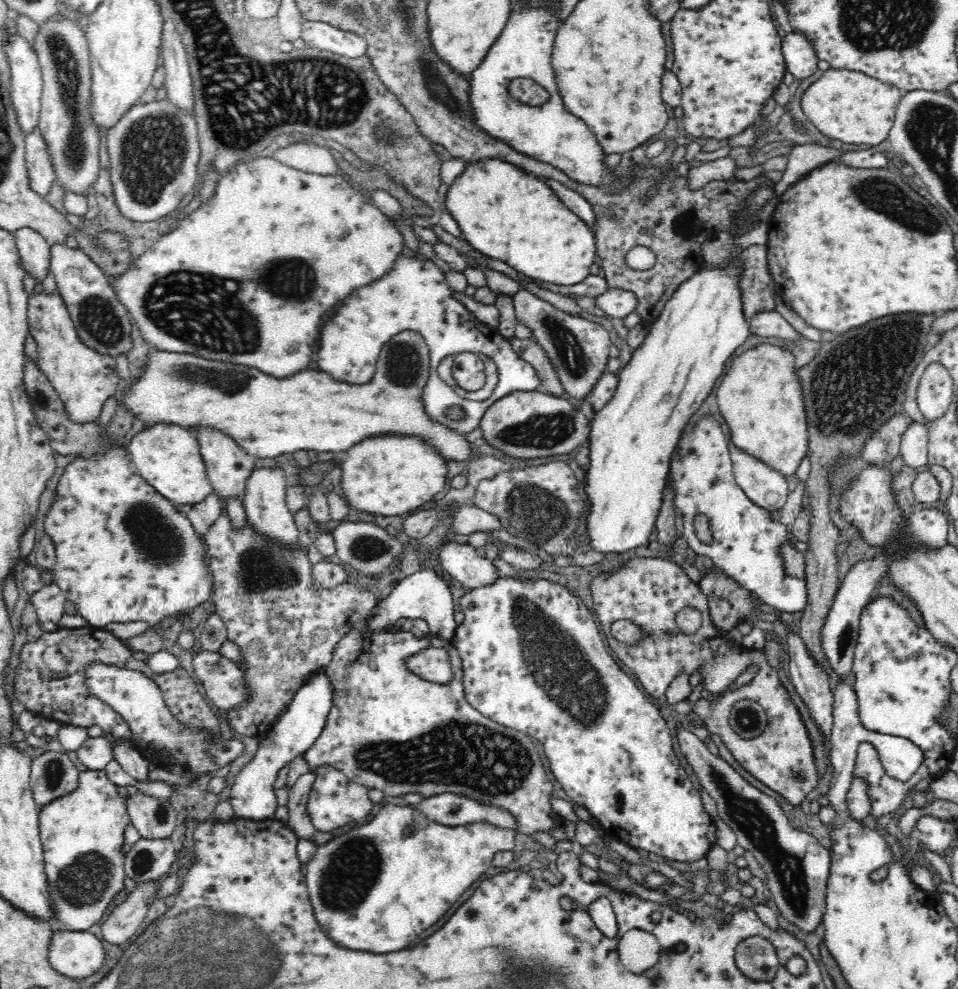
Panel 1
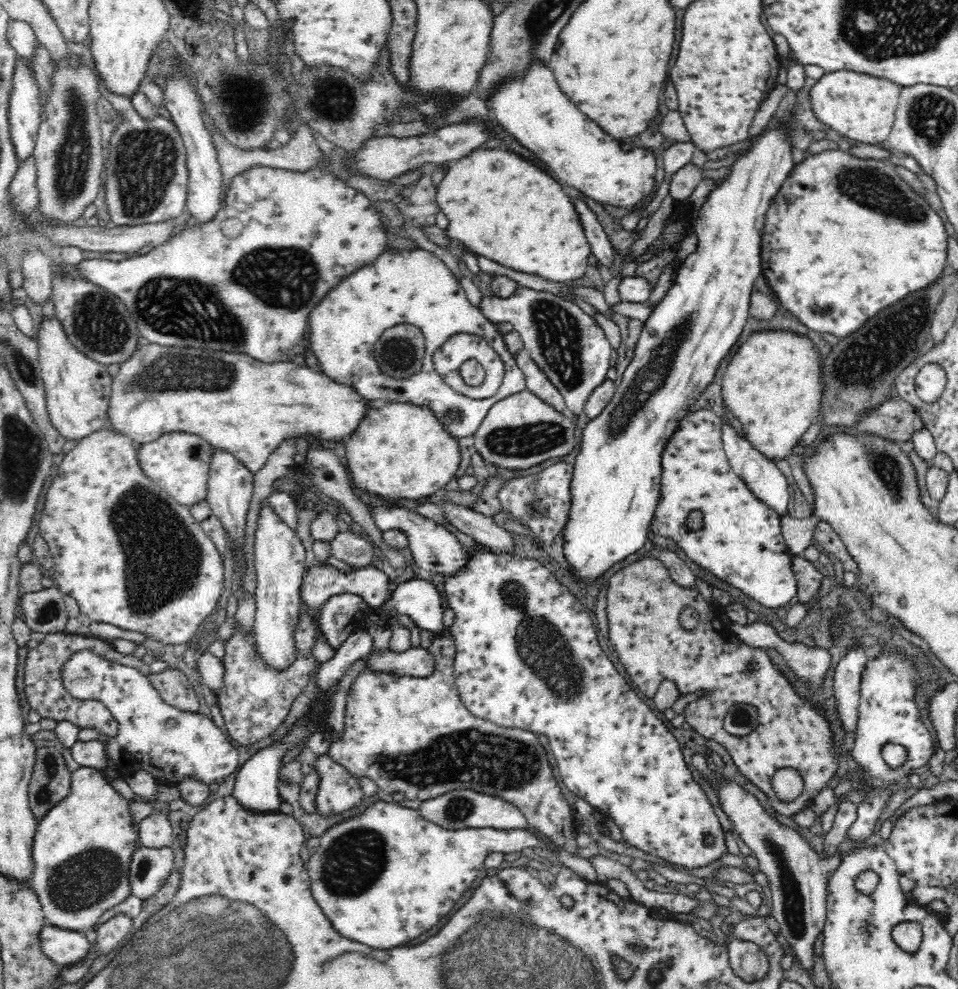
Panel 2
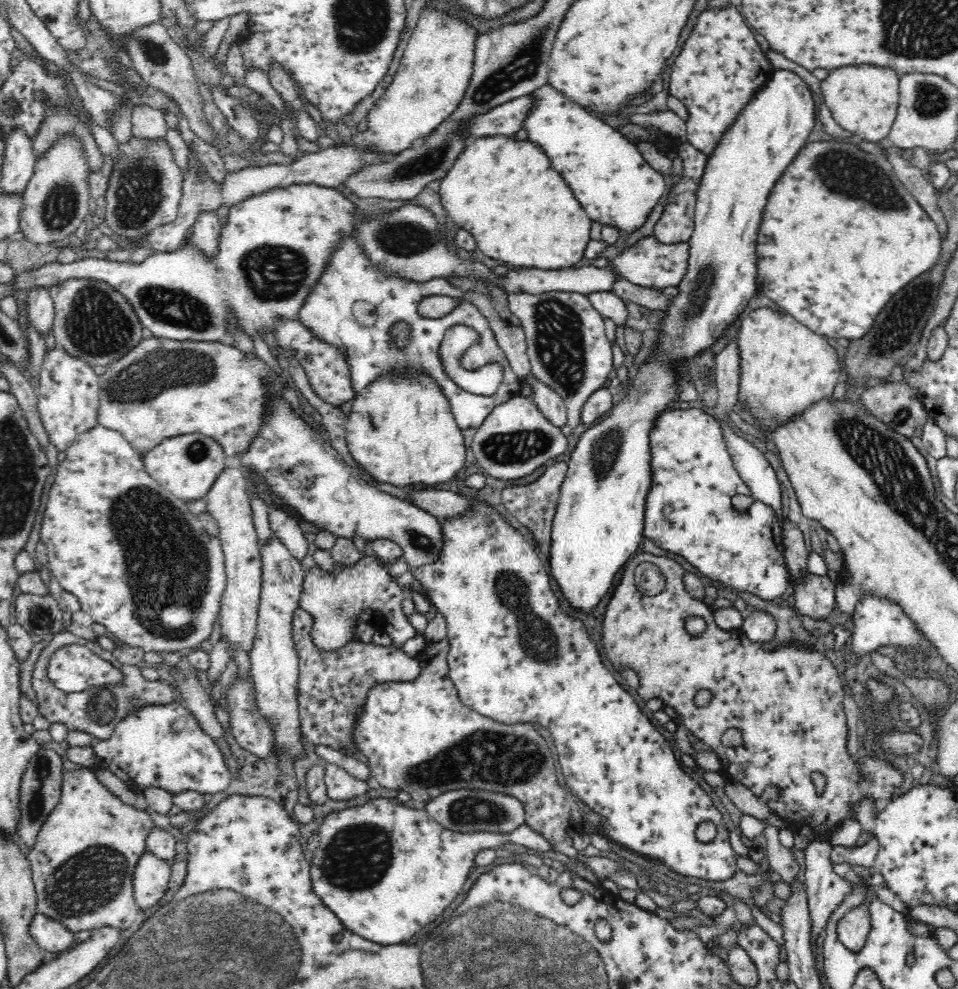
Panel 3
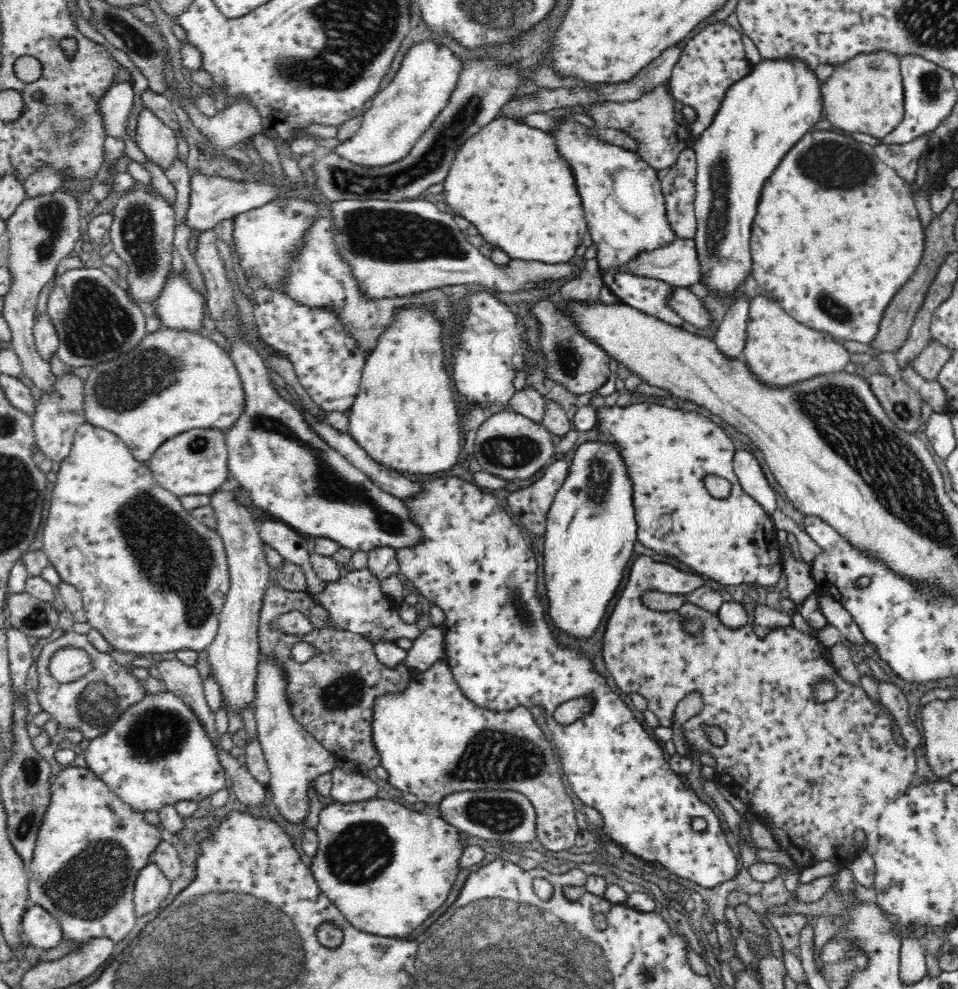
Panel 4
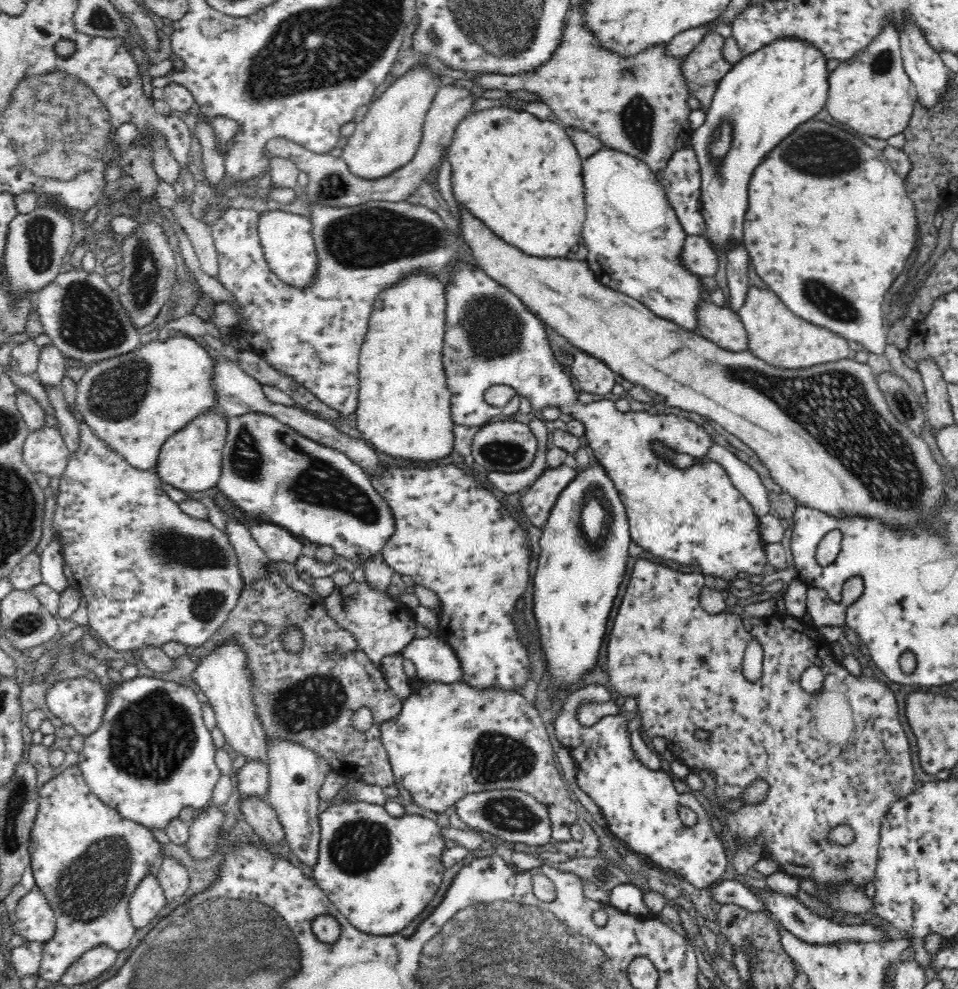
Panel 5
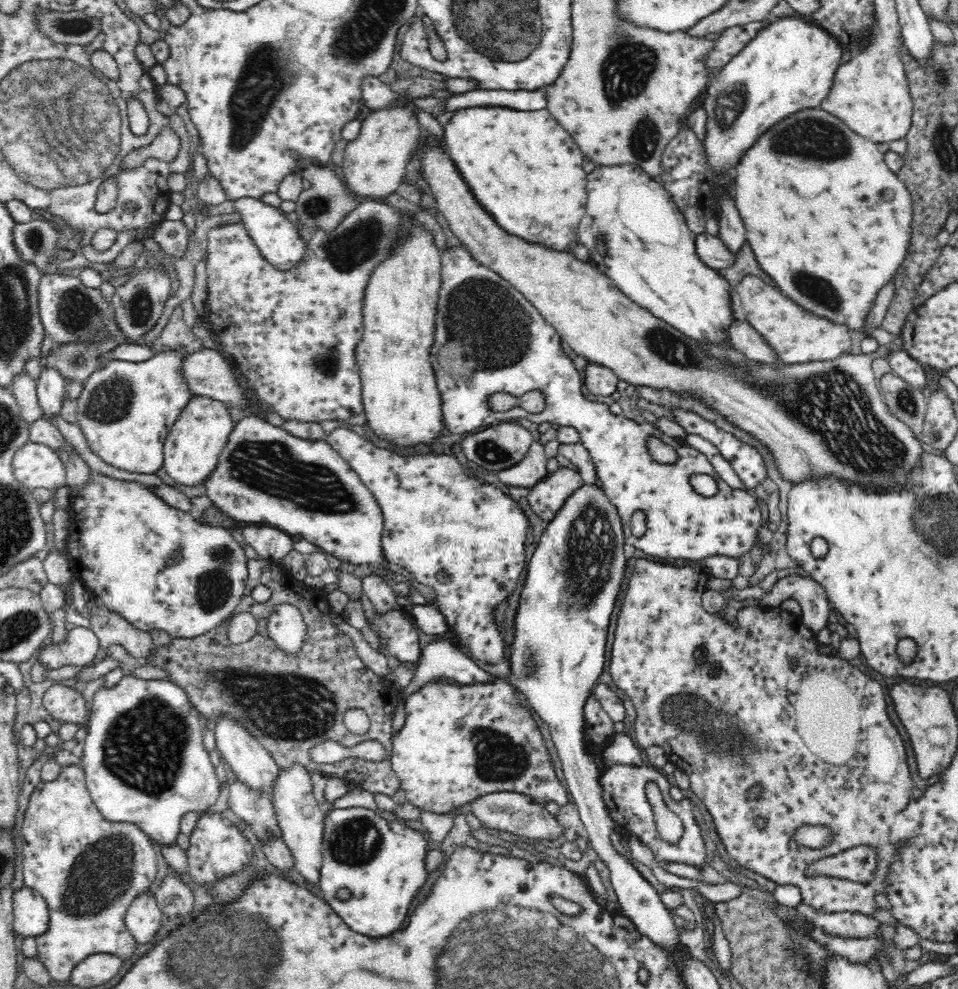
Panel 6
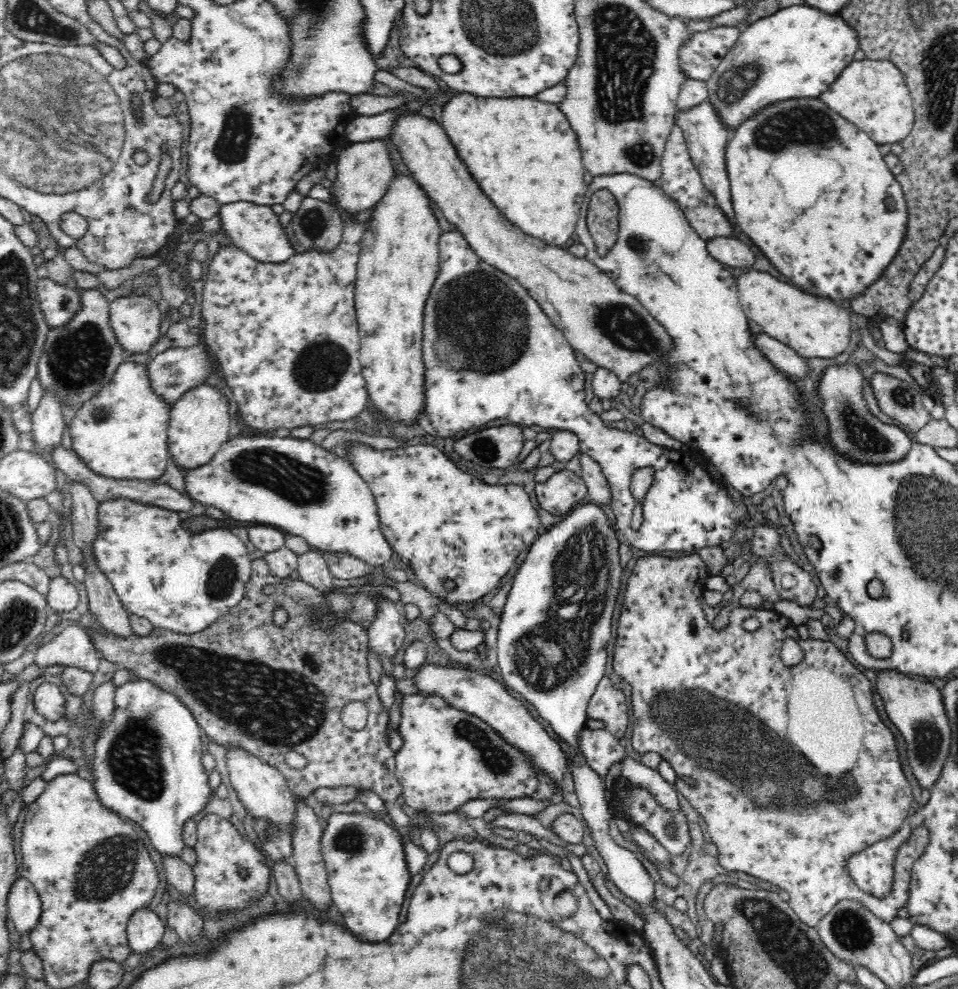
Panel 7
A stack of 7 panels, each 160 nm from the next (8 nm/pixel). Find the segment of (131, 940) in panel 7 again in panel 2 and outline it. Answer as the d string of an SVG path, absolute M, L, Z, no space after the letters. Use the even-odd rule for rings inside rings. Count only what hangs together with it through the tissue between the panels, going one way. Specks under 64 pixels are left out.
M136 848L129 868L131 894L141 900L162 888L174 868L172 848Z

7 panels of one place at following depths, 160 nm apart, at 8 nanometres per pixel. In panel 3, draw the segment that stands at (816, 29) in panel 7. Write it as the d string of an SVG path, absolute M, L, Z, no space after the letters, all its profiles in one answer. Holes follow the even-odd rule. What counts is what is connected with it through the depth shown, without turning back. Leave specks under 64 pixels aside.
M777 69L766 86L750 101L745 111L738 116L718 148L709 155L699 187L696 190L694 228L689 238L687 271L678 283L678 294L662 309L664 316L658 320L658 336L650 348L648 358L638 366L634 378L625 388L624 396L614 404L611 411L580 436L572 451L561 498L552 527L552 542L549 552L551 574L558 583L566 602L574 610L590 610L611 587L614 575L632 558L642 540L650 490L653 486L653 465L651 436L657 427L657 420L680 398L682 380L686 368L708 352L730 326L736 324L740 314L748 308L752 296L757 292L757 242L766 204L774 184L782 178L795 156L807 143L808 134L814 126L814 101L809 86L793 71Z

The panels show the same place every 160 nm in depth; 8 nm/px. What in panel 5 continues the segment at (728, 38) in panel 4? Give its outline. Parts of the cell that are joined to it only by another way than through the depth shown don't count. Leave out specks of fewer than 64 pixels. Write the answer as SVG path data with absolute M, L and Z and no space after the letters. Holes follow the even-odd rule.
M710 29L679 64L689 96L700 102L701 110L710 110L722 78L734 68L725 57L726 39Z

